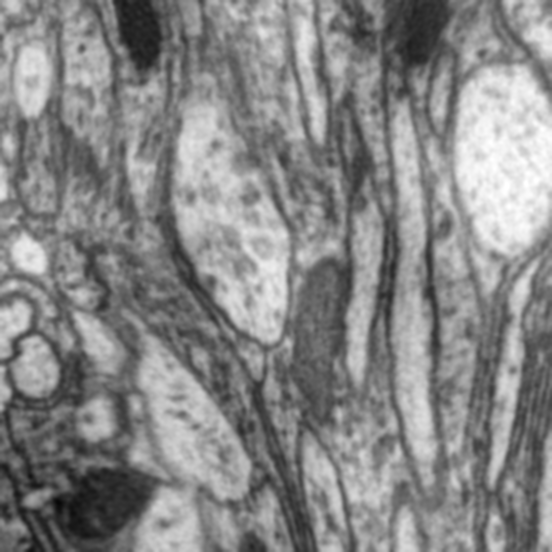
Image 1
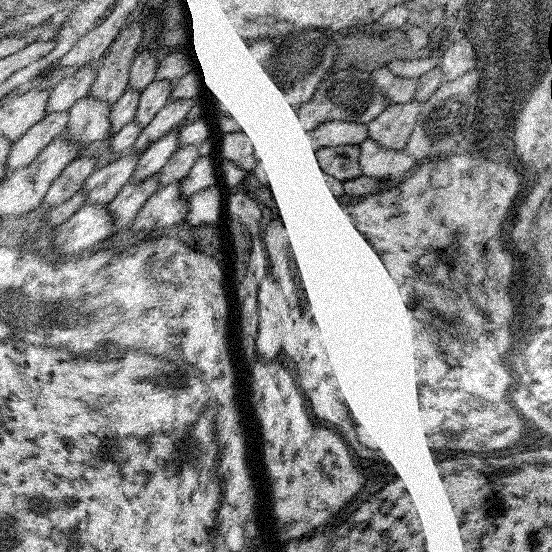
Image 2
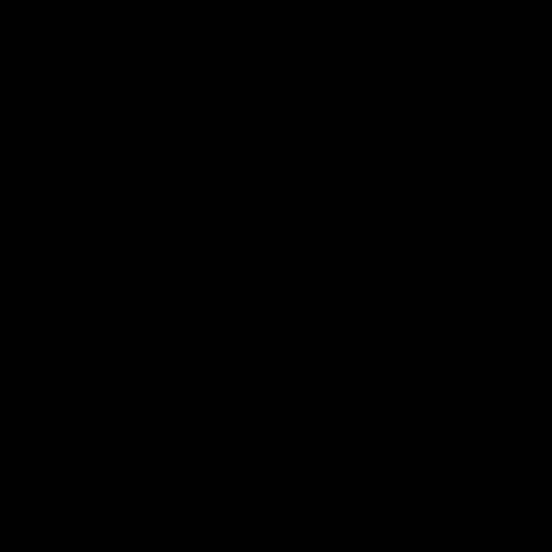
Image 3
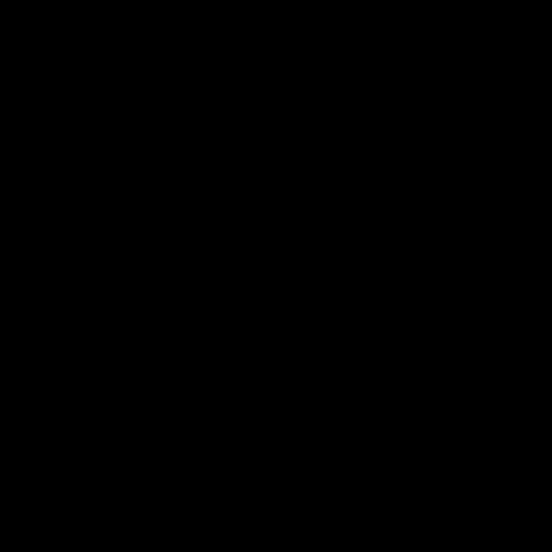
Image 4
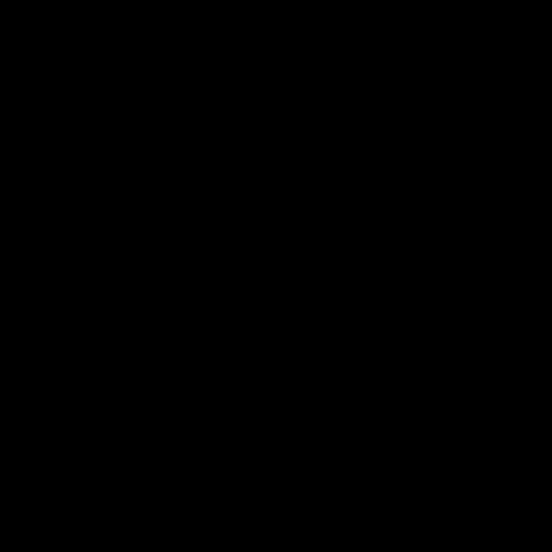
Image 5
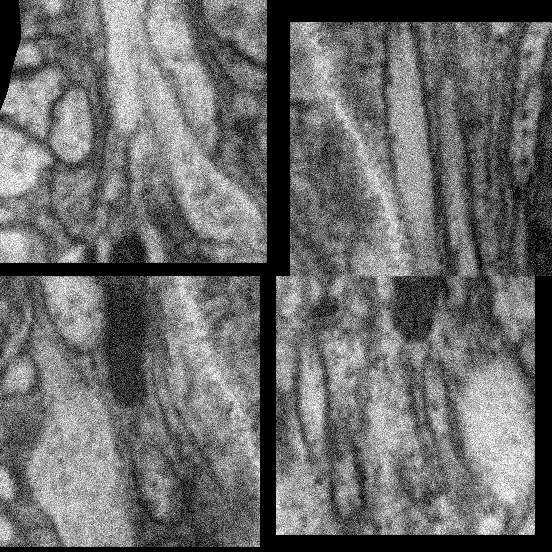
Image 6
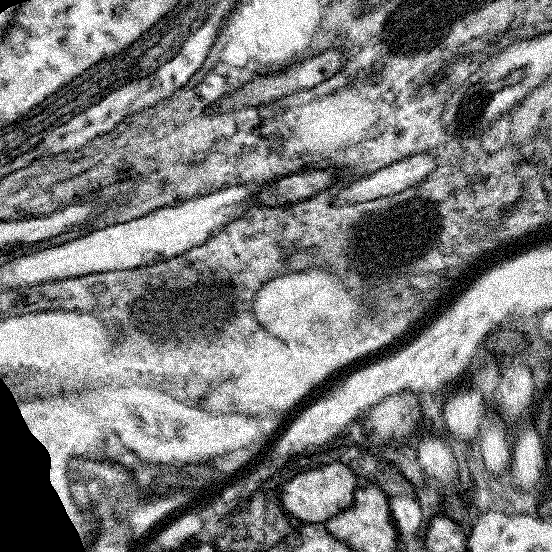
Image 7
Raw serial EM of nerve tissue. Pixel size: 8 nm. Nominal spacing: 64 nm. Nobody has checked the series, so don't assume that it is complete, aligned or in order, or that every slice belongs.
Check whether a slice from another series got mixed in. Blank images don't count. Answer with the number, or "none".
2

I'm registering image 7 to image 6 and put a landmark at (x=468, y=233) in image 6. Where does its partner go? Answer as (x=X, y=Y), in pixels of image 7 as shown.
(x=26, y=222)

